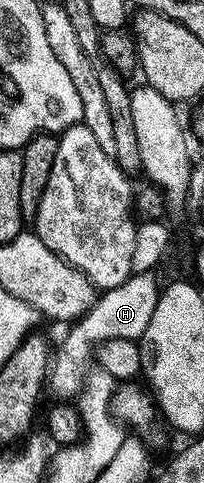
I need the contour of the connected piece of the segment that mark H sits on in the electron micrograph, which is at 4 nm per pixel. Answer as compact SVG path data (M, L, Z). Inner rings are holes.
M141 272L132 276L124 286L116 291L103 293L89 313L71 325L71 330L62 344L62 353L57 353L48 377L49 391L54 391L59 401L70 402L73 396L81 395L88 378L86 359L101 346L113 340L141 341L152 317L159 305L162 284L158 282L157 273Z

